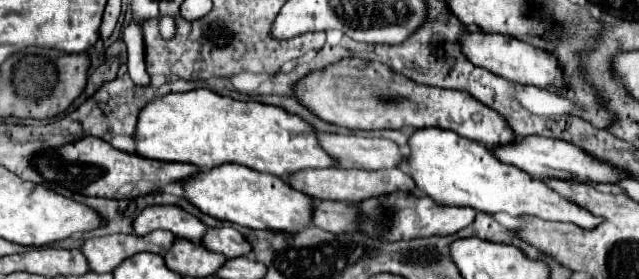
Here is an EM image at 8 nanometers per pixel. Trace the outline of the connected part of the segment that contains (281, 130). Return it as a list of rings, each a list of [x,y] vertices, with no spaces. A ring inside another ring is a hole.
[[[211,89],[169,93],[147,103],[137,121],[137,153],[149,159],[191,163],[211,171],[223,163],[239,163],[261,173],[289,177],[303,169],[337,167],[317,141],[317,131],[299,115],[257,101],[237,101]]]

